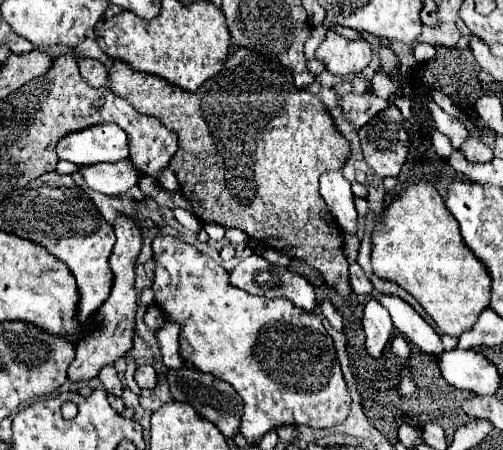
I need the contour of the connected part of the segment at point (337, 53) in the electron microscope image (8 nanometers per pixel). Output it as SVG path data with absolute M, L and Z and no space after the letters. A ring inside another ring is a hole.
M328 31L324 43L316 49L316 57L324 61L334 75L362 71L372 61L372 49L366 39L344 39L336 31Z

